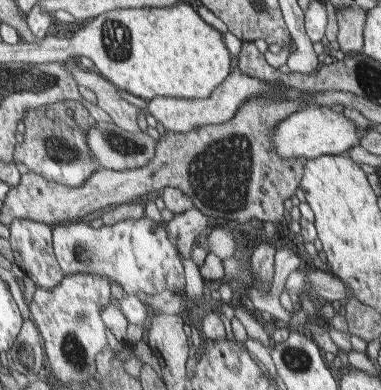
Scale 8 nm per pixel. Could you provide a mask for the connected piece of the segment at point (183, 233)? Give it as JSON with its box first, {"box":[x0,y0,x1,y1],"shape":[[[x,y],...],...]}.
{"box":[167,207,209,255],"shape":[[[193,207],[183,213],[175,214],[173,220],[167,222],[169,237],[173,240],[181,255],[192,253],[195,237],[203,233],[209,225],[208,216]]]}

